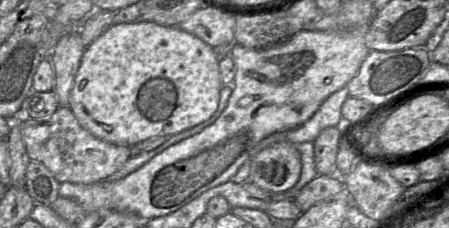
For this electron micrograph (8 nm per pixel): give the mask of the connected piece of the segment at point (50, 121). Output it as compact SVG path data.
M68 105L60 106L46 118L22 116L16 120L30 160L44 164L60 184L94 184L104 181L131 157L129 146L106 142L83 128Z

